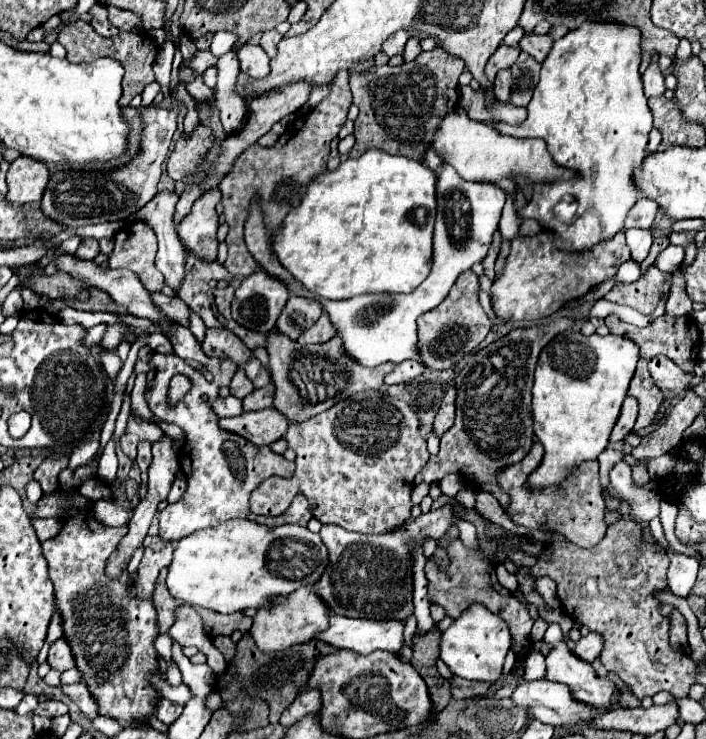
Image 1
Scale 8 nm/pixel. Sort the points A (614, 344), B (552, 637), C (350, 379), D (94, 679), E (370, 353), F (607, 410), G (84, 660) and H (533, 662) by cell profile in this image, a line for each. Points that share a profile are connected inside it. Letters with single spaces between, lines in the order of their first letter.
A F
B
C
D G
E
H

